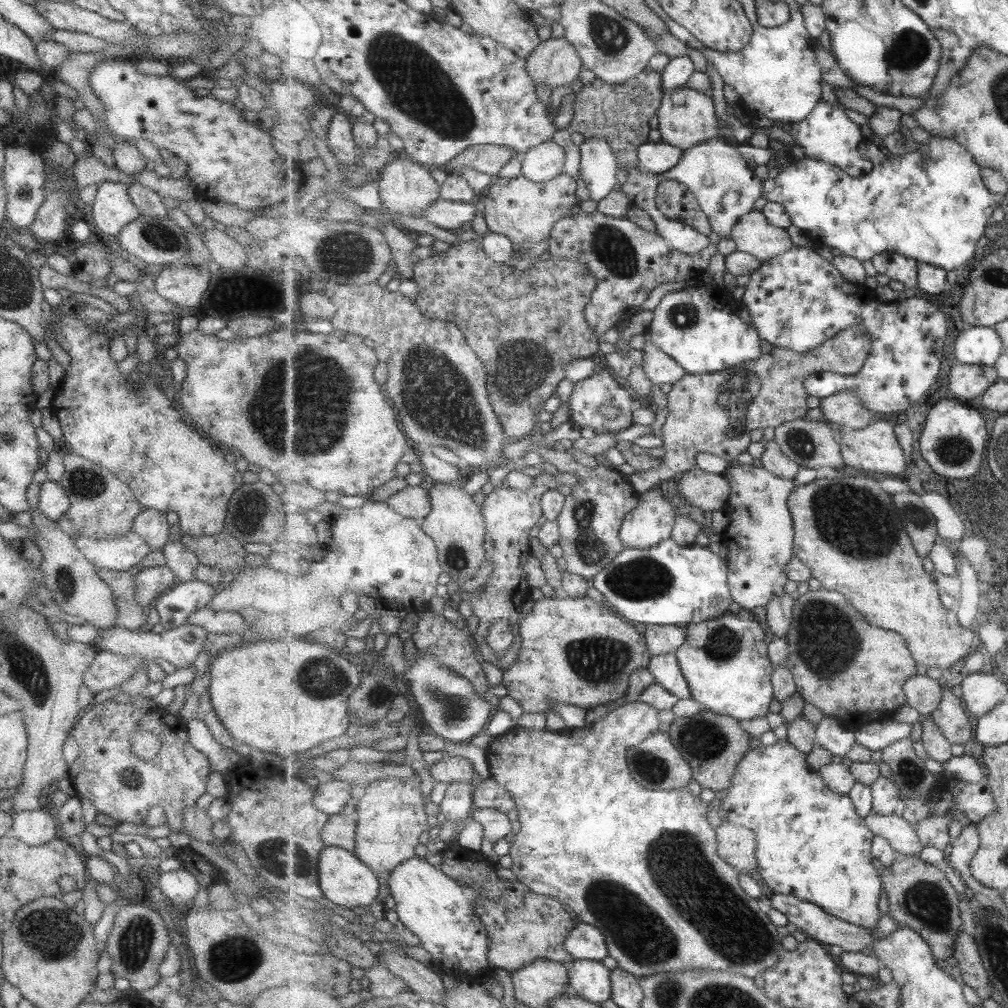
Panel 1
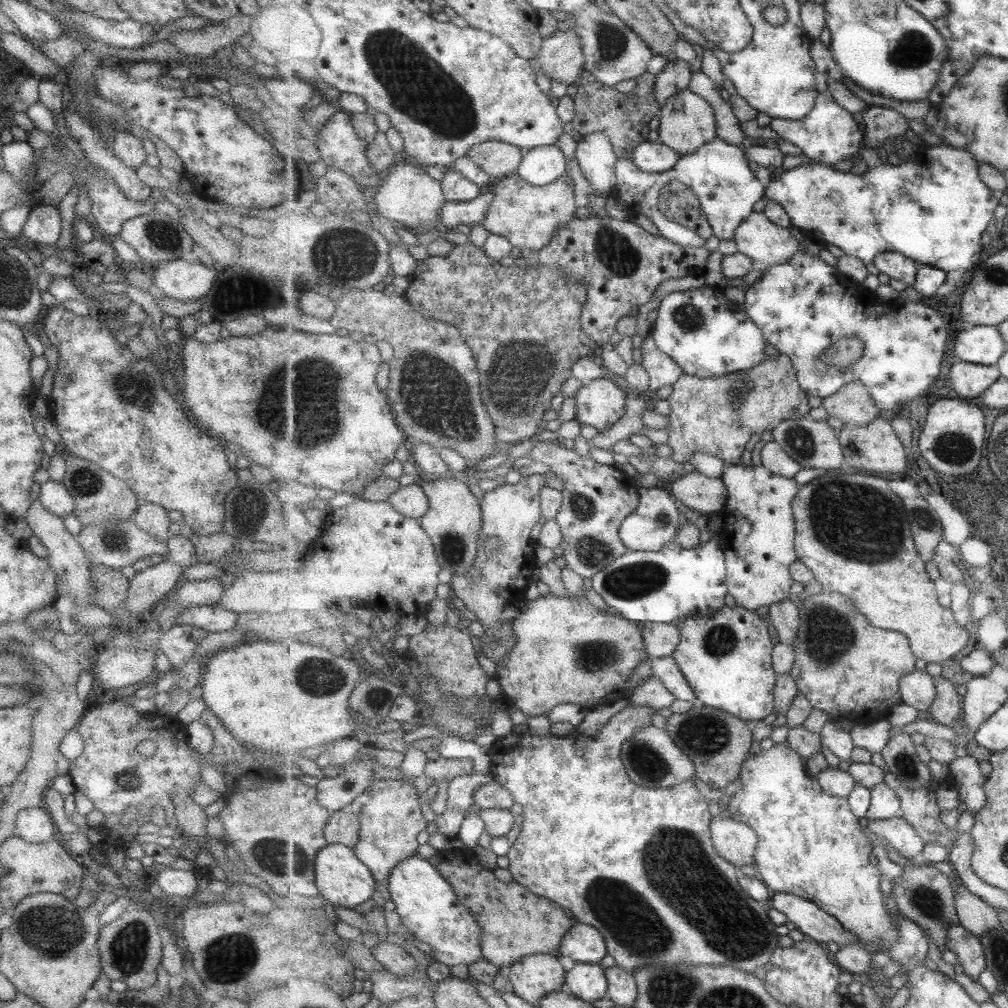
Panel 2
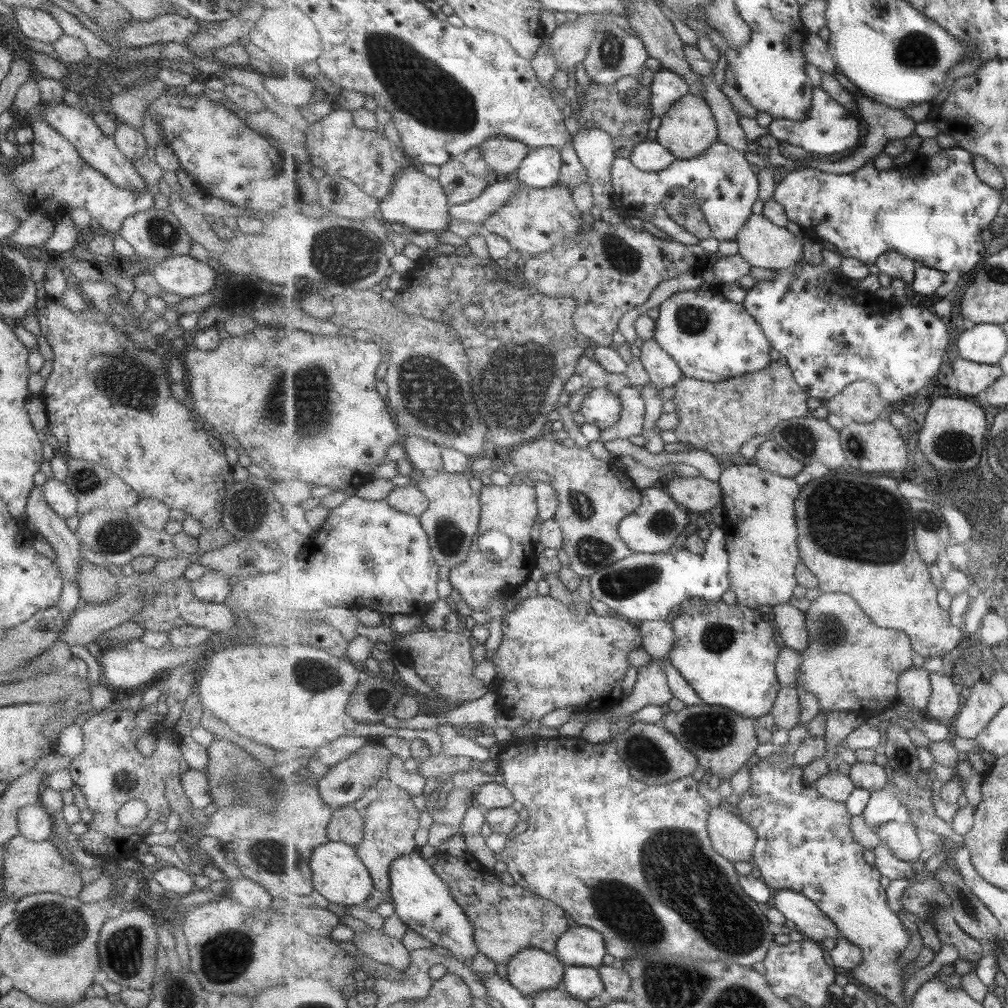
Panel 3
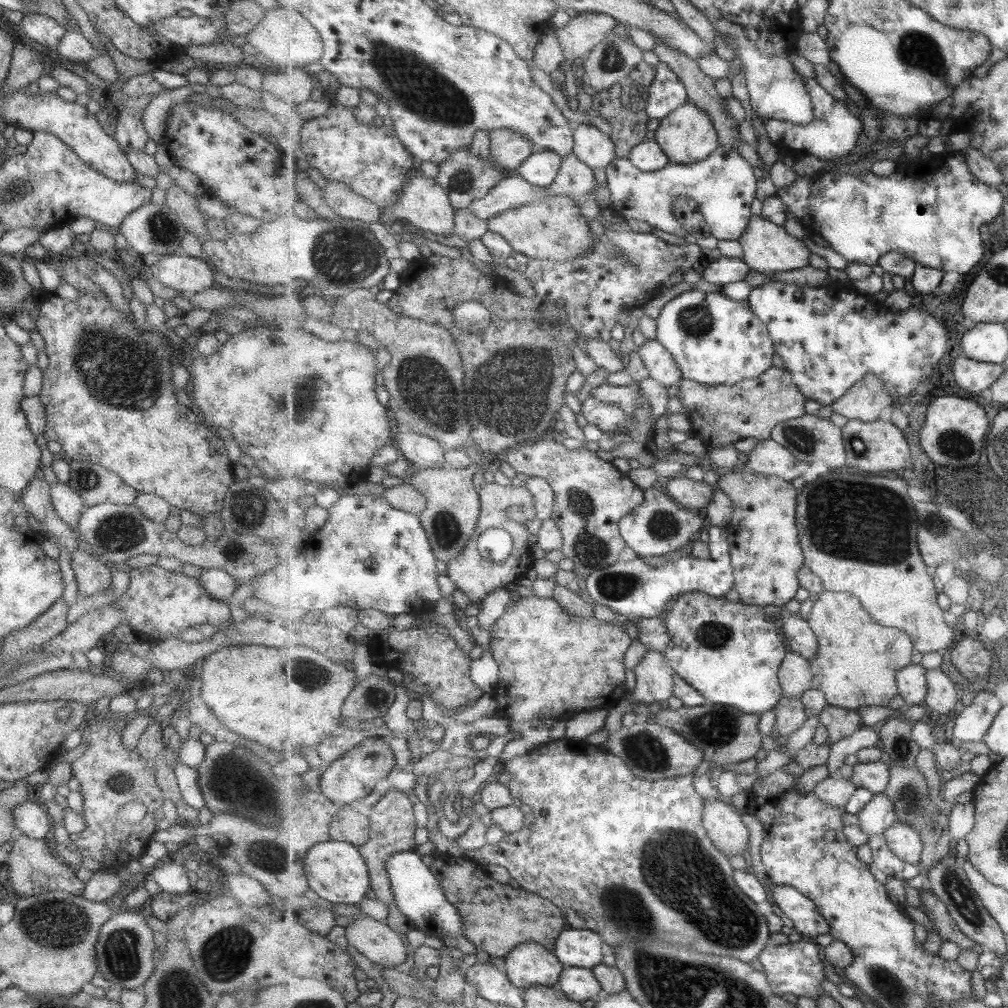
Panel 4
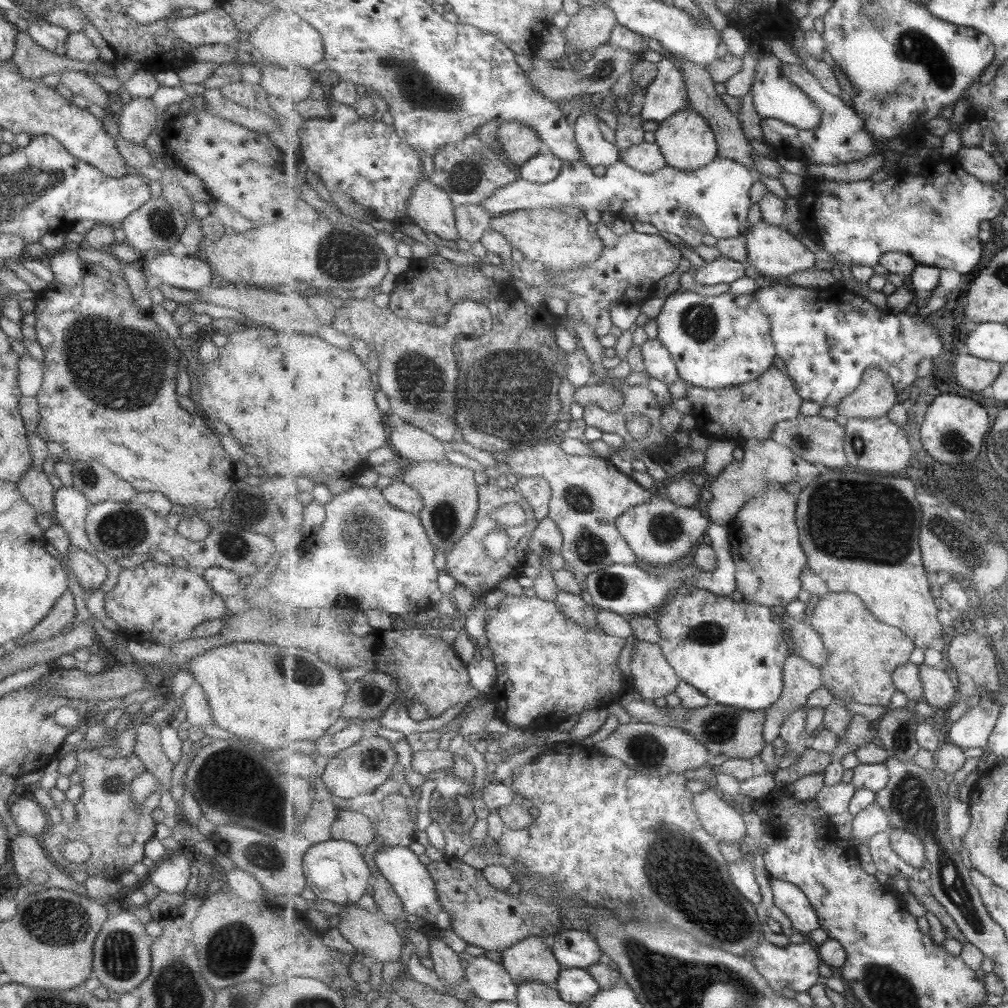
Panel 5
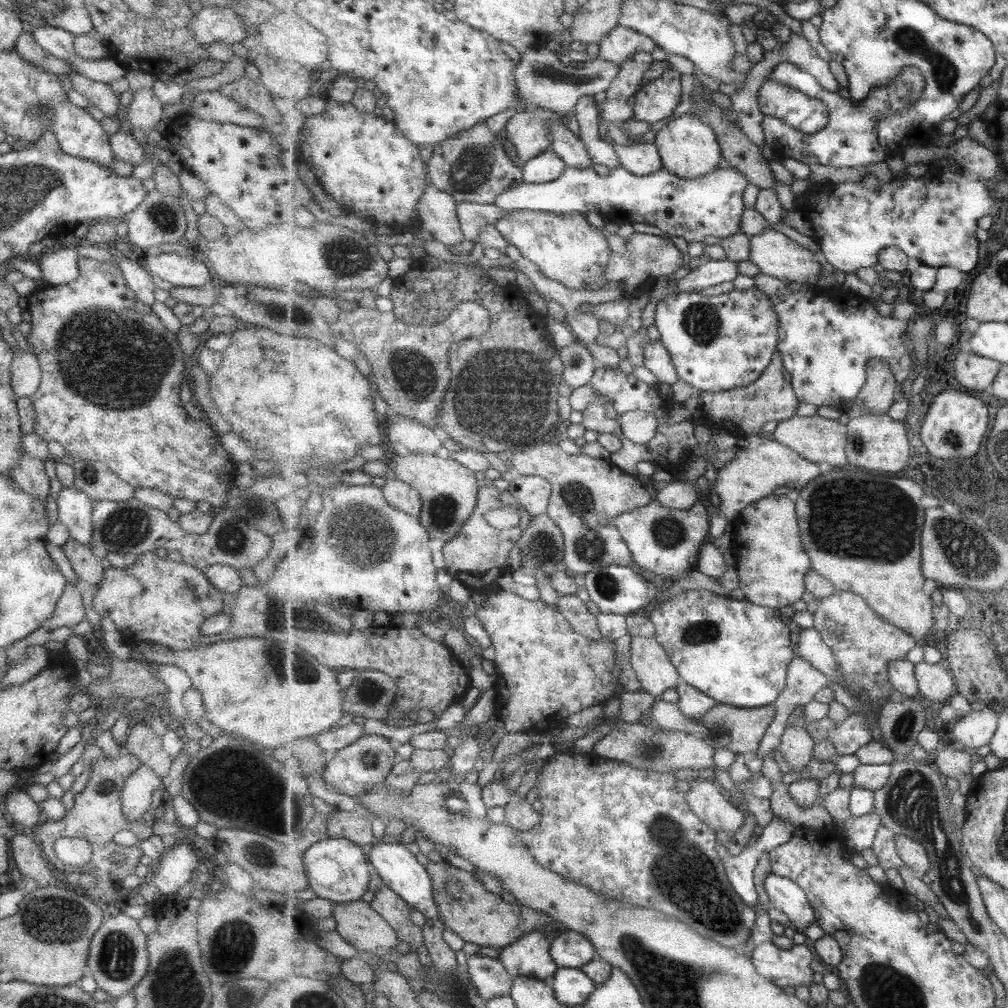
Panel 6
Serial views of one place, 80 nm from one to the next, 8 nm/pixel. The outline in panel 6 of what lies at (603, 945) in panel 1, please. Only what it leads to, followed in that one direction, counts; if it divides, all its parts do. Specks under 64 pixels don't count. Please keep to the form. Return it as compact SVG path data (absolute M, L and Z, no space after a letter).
M568 931L552 940L551 951L560 968L580 969L593 960L596 947L579 932Z

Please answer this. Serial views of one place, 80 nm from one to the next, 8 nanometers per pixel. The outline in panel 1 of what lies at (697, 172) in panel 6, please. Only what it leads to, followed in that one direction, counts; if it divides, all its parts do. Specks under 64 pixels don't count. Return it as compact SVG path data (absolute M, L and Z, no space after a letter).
M688 85L664 94L658 118L661 140L684 151L709 140L721 138L713 95L703 94L699 90L689 88Z

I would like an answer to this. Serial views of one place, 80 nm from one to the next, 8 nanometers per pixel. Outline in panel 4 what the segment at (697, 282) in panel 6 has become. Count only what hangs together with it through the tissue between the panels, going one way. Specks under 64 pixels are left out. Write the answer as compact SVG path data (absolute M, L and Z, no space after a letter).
M720 256L703 269L701 278L722 287L725 284L731 284L731 282L745 280L749 270L752 268L741 258Z

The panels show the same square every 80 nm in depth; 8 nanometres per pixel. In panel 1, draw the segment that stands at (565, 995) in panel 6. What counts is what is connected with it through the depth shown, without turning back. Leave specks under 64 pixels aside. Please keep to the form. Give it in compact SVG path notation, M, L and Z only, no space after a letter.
M577 960L568 973L577 996L597 1004L612 998L612 971L601 962Z

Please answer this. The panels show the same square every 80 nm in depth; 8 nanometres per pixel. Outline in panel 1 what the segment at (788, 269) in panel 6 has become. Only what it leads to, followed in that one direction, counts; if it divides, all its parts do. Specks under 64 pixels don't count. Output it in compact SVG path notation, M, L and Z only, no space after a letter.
M753 210L737 223L732 240L738 251L756 256L762 263L791 250L793 240L786 229L772 226L763 211Z

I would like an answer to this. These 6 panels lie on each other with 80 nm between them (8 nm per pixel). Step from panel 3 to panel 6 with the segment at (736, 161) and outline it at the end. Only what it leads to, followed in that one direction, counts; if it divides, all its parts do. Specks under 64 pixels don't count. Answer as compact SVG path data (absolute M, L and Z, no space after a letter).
M727 164L715 171L697 179L683 179L679 175L667 171L665 168L660 172L644 175L635 175L626 168L619 167L611 170L610 174L603 176L591 168L567 167L565 173L554 182L549 183L522 183L521 185L505 191L497 198L495 206L504 211L533 210L536 212L554 213L557 215L569 215L569 213L587 212L613 214L619 216L625 223L644 222L659 228L662 232L675 237L685 239L687 243L703 242L705 236L727 238L733 234L739 234L743 224L745 203L743 194L749 186L749 179L737 171L736 167Z

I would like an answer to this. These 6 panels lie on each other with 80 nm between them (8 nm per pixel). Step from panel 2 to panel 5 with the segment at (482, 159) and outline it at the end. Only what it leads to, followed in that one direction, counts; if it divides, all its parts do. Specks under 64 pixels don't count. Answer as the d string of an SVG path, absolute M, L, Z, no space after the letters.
M507 121L500 125L498 142L509 161L523 166L541 152L543 141L531 125L519 121Z

